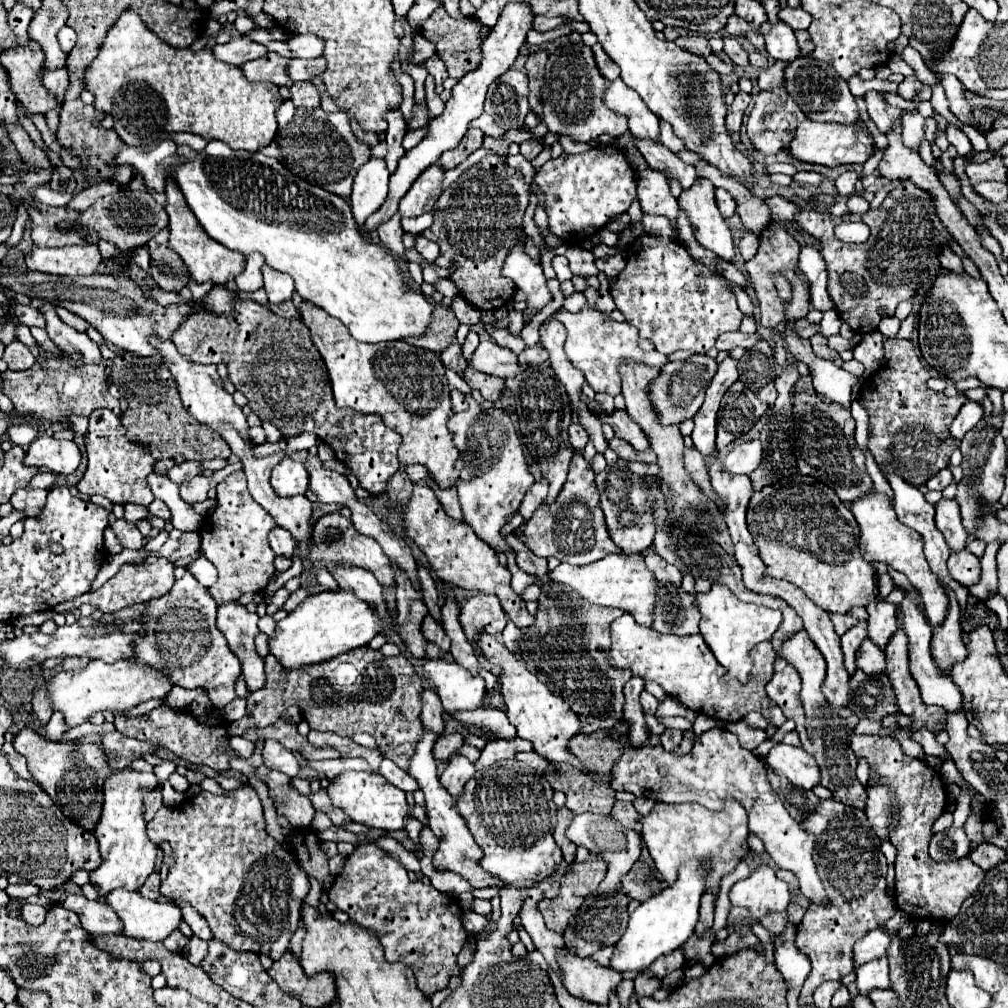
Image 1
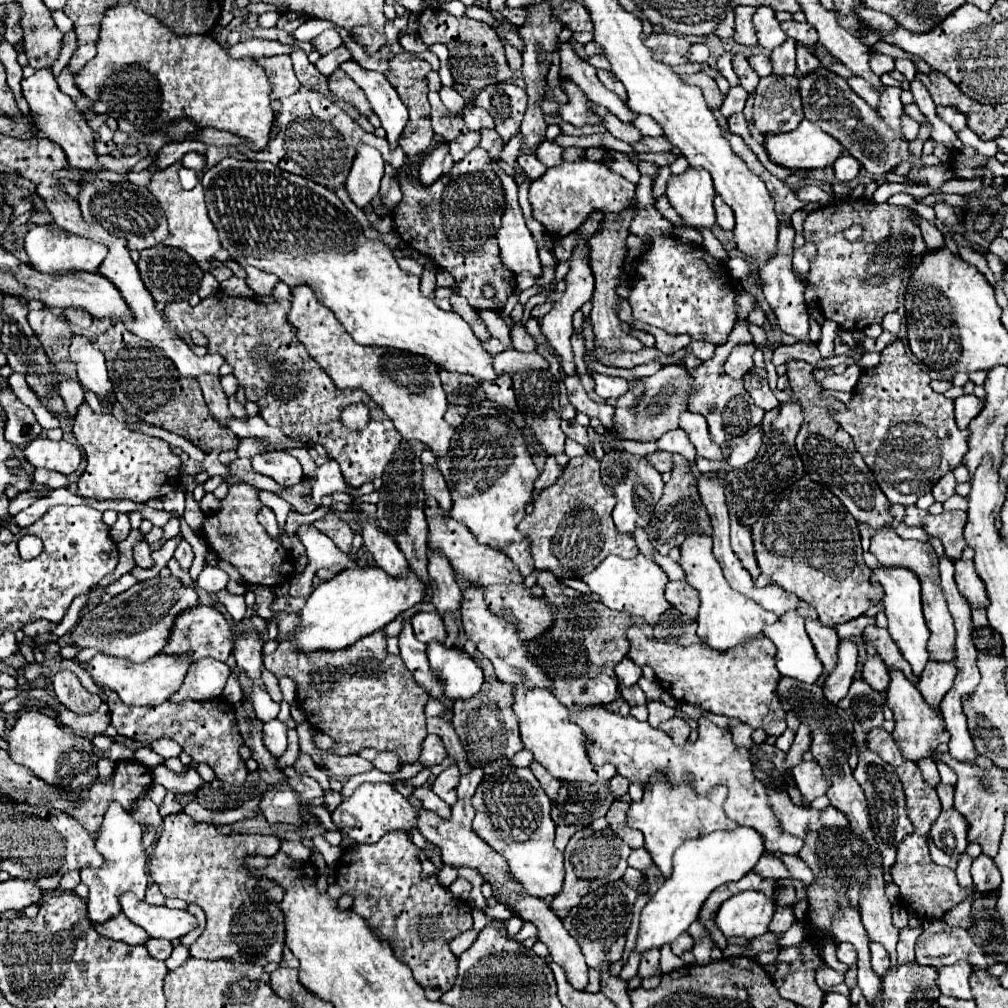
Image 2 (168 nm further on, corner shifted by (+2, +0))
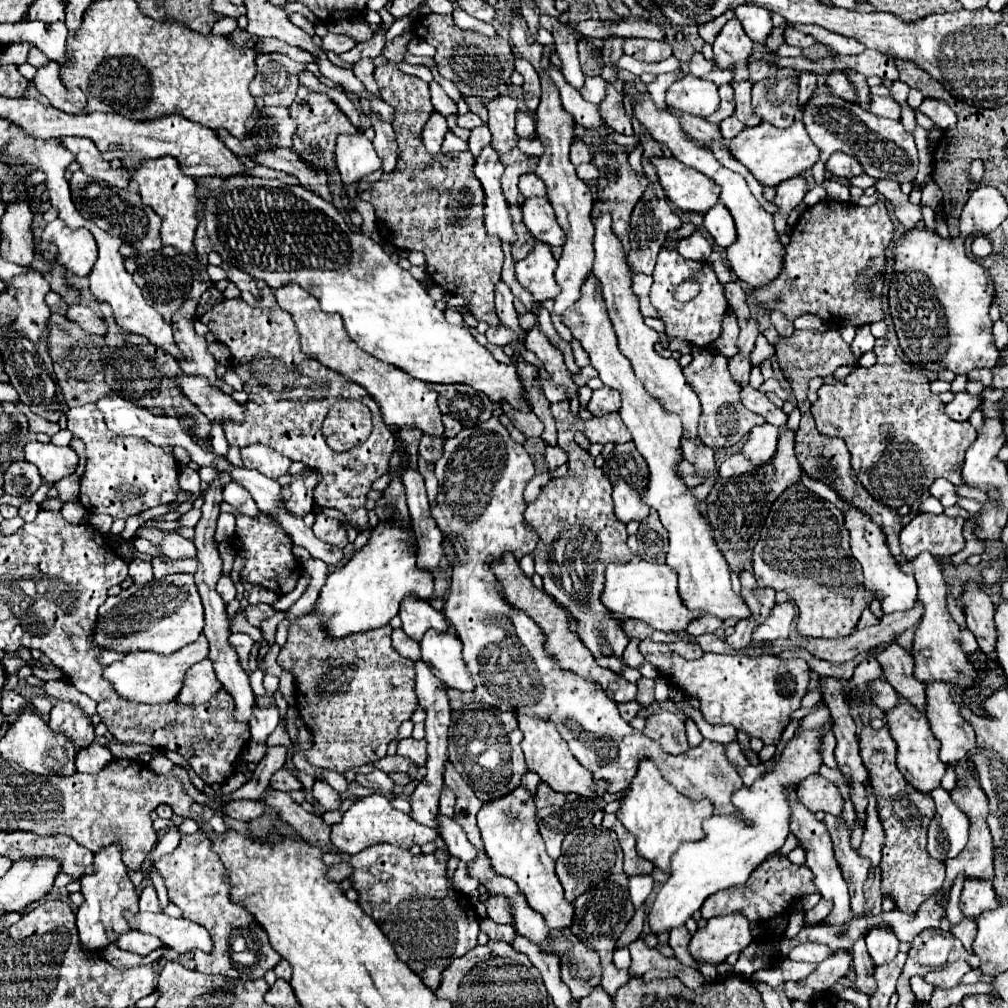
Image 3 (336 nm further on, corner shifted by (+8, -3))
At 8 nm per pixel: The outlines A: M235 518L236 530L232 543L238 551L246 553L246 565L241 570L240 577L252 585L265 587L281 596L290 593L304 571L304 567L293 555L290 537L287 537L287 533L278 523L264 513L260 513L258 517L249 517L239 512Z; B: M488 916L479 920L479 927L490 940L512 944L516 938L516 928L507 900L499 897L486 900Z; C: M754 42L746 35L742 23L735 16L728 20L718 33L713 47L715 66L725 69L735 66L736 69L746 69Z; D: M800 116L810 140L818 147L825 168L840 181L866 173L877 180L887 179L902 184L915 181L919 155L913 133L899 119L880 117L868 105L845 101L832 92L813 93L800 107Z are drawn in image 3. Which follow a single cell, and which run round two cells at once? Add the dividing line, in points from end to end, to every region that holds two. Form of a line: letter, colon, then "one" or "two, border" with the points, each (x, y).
A: one
B: two, border (487, 917), (495, 922), (512, 924)
C: one
D: two, border (825, 164), (836, 151), (845, 152), (857, 161), (863, 172)

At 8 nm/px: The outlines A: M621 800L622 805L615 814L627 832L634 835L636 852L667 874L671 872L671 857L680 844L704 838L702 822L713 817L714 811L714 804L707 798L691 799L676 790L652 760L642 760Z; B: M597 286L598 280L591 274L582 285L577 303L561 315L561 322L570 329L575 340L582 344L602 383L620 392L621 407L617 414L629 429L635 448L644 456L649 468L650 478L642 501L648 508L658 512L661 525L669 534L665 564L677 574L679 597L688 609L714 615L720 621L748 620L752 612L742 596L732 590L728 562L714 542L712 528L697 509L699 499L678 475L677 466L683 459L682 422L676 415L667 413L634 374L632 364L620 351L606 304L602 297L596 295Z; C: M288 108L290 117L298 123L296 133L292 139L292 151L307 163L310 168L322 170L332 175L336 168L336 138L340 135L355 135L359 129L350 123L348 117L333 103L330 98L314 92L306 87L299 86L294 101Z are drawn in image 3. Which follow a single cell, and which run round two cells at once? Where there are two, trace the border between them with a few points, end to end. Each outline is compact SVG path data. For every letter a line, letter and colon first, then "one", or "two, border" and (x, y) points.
A: one
B: one
C: one

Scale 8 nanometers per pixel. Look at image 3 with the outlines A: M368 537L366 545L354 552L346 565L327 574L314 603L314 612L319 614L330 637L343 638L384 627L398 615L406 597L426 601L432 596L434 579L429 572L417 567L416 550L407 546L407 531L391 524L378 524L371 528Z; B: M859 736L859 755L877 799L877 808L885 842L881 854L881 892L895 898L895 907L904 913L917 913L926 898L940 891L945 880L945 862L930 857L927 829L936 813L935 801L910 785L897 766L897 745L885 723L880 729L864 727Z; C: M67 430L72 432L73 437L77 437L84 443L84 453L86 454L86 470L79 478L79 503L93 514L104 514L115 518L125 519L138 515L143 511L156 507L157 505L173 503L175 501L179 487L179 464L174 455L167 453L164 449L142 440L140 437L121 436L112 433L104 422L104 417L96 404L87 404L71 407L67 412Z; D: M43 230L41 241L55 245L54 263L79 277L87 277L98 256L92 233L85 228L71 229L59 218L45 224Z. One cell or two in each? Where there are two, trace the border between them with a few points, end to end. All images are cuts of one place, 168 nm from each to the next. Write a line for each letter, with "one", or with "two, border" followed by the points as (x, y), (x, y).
A: one
B: one
C: one
D: one

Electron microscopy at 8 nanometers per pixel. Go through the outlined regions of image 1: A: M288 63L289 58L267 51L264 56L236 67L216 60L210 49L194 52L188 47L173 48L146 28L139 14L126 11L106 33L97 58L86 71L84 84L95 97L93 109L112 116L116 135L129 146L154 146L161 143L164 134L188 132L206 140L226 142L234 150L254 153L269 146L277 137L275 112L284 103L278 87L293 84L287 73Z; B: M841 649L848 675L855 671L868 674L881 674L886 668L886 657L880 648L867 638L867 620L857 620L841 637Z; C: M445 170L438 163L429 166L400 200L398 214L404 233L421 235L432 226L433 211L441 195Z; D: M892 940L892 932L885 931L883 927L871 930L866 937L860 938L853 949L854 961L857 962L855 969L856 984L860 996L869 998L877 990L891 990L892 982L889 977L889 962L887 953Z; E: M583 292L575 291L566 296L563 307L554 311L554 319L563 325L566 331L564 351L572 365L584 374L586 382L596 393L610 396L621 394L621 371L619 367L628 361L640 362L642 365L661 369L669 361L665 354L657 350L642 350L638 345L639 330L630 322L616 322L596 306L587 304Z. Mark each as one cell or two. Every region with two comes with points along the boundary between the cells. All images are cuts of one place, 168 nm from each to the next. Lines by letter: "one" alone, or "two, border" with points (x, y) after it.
A: two, border (239, 66), (241, 72), (249, 81), (268, 81), (277, 87)
B: two, border (866, 637), (858, 646), (854, 655), (855, 666), (858, 669)
C: two, border (433, 209), (426, 210), (415, 217), (403, 217), (401, 219)
D: two, border (886, 957), (877, 957), (862, 962), (857, 966)
E: two, border (586, 302), (578, 311), (574, 312), (562, 307)

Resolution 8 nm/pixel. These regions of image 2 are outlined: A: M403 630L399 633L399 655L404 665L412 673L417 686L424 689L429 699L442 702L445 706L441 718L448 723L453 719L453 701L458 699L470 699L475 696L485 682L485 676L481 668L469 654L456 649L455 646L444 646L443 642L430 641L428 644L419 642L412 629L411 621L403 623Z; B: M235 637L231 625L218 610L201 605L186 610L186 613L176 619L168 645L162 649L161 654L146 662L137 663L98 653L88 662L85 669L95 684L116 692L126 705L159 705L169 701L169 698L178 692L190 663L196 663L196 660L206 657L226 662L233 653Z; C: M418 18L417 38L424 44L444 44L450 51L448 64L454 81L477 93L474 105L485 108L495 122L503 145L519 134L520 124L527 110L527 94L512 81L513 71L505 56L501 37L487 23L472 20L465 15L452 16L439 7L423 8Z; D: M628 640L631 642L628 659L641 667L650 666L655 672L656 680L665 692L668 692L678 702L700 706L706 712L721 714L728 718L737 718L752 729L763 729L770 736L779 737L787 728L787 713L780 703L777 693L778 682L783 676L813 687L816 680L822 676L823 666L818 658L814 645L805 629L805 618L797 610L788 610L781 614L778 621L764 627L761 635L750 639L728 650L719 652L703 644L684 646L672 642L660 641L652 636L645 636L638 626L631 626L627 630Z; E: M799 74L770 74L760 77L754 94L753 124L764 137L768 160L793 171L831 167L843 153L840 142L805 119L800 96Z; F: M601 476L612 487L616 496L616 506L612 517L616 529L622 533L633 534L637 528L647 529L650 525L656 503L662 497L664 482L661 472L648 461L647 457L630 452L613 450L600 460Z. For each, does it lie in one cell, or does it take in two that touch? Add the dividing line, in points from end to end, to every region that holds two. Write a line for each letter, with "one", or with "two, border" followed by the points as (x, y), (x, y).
A: two, border (427, 644), (425, 651), (430, 668), (443, 683), (443, 693), (452, 701)
B: two, border (162, 652), (172, 654), (188, 652), (191, 662)
C: two, border (511, 82), (504, 81), (487, 85), (477, 93)
D: two, border (761, 635), (767, 637), (774, 644), (776, 648), (775, 666), (782, 677)
E: two, border (805, 119), (789, 131), (766, 132), (764, 134)
F: one

